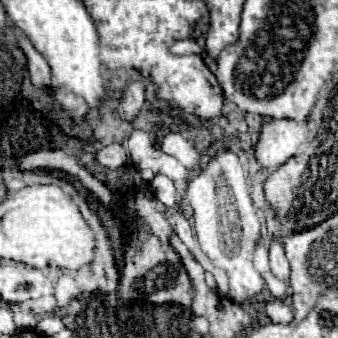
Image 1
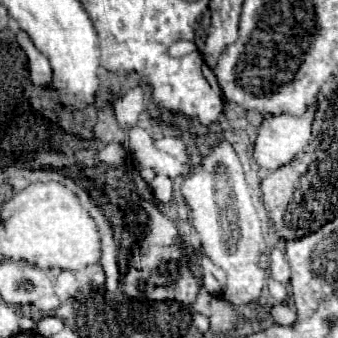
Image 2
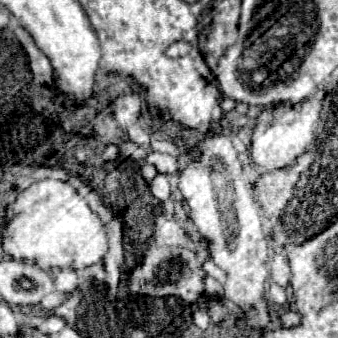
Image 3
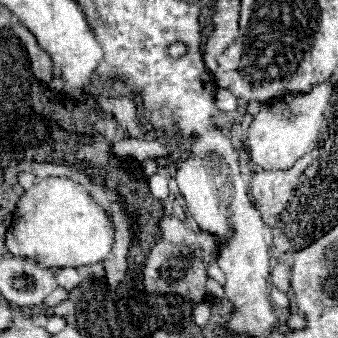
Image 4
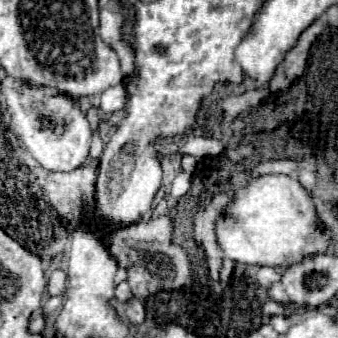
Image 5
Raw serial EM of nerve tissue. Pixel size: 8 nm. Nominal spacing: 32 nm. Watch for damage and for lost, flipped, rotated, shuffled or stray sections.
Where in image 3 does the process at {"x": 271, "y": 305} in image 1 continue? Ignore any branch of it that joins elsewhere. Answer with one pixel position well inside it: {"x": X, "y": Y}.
{"x": 289, "y": 319}

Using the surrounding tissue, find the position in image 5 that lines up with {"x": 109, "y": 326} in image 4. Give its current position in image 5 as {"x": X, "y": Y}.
{"x": 228, "y": 326}

